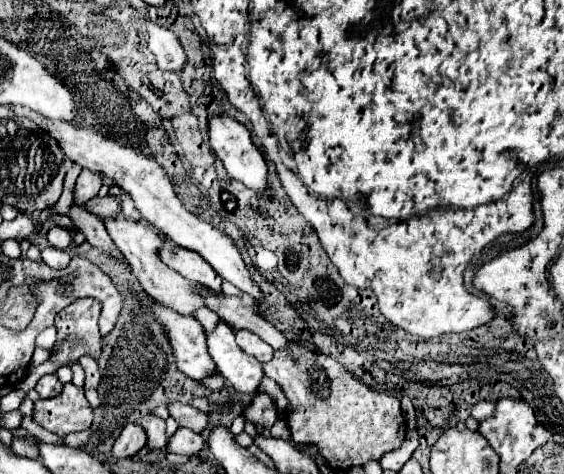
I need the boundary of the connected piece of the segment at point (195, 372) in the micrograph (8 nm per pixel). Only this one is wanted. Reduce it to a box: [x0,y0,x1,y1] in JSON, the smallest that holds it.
[155,303,219,383]

